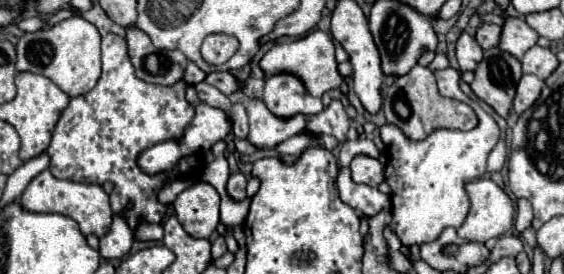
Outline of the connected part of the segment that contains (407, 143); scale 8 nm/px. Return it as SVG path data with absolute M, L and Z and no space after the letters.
M449 66L445 70L435 70L433 74L437 78L439 94L469 104L479 116L479 126L469 132L437 128L425 140L407 140L407 134L395 124L385 124L379 128L387 154L385 180L391 186L393 204L393 220L389 226L405 246L431 242L443 232L443 228L459 228L463 224L469 212L465 182L467 178L481 178L485 174L487 156L501 138L497 122L479 106L479 102L467 98L459 90L459 70Z

